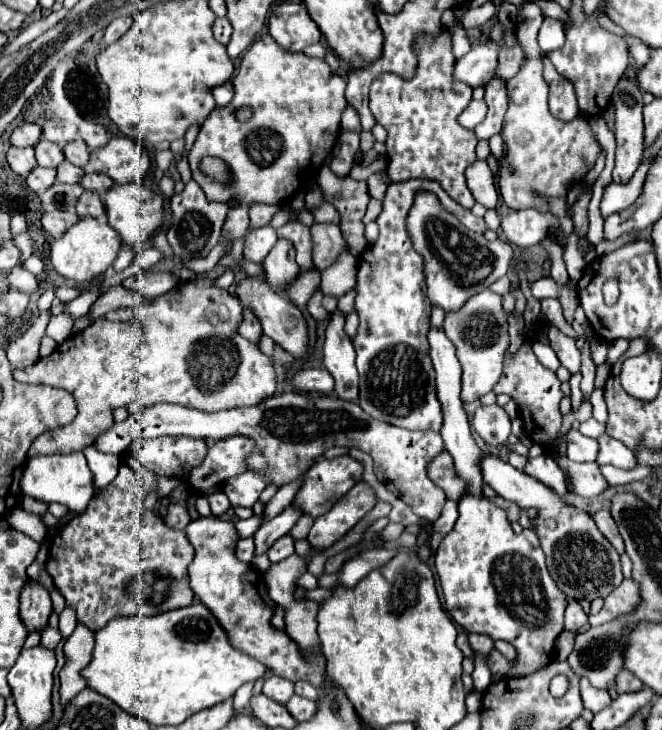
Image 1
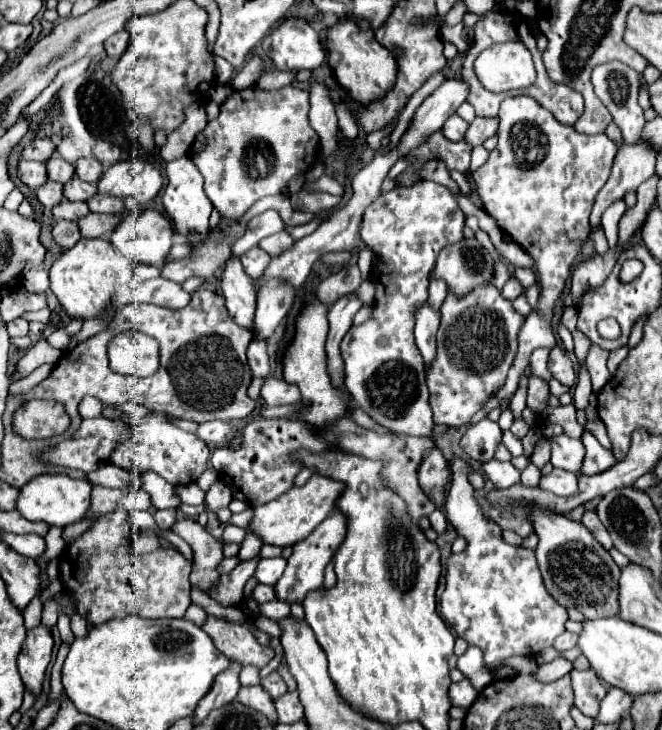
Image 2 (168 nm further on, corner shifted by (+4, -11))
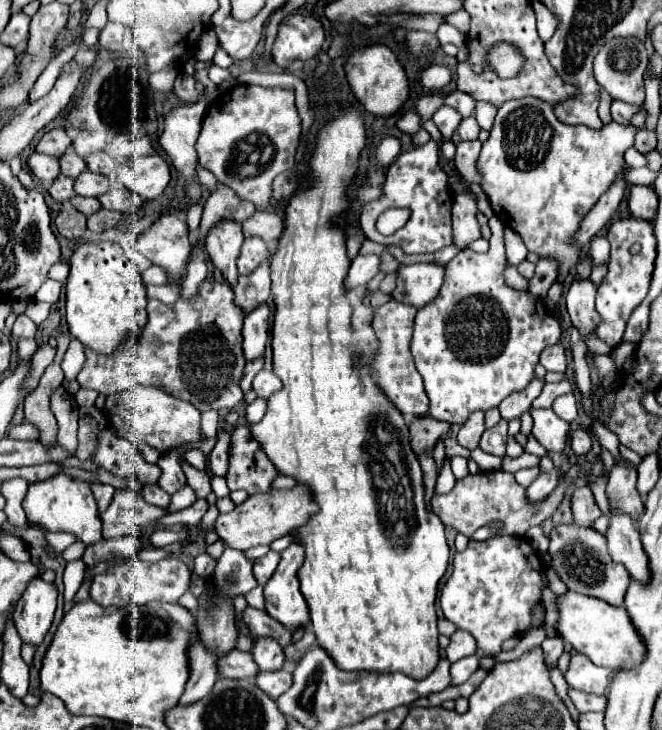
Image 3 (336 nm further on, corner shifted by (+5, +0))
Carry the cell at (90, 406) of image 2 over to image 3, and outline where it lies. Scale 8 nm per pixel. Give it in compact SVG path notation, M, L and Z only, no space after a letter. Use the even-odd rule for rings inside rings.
M72 338L61 362L65 379L69 381L76 379L86 360L84 351L84 346Z

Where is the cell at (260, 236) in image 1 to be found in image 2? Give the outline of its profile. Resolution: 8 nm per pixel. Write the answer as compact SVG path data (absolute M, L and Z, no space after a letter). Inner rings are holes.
M252 247L240 257L240 261L244 265L246 275L250 275L252 279L258 279L258 275L262 275L266 265L270 263L270 255L266 255L266 251L262 251L260 247Z

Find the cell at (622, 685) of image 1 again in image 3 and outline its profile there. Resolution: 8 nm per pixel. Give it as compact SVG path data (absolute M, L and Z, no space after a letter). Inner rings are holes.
M571 688L569 698L573 700L579 712L605 712L607 694L585 694L585 692L577 692Z

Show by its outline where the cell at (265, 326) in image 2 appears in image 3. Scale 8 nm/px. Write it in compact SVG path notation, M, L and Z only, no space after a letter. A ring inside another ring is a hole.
M261 302L255 310L245 316L243 322L243 352L247 360L265 354L265 344L269 336L269 304Z

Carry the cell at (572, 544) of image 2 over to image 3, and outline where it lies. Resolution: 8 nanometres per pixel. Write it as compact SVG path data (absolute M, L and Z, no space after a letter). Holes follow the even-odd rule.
M575 522L557 524L549 534L549 550L545 554L549 556L549 566L565 582L567 590L605 600L613 606L623 606L629 588L629 572L609 556L607 540L595 528L581 528Z

